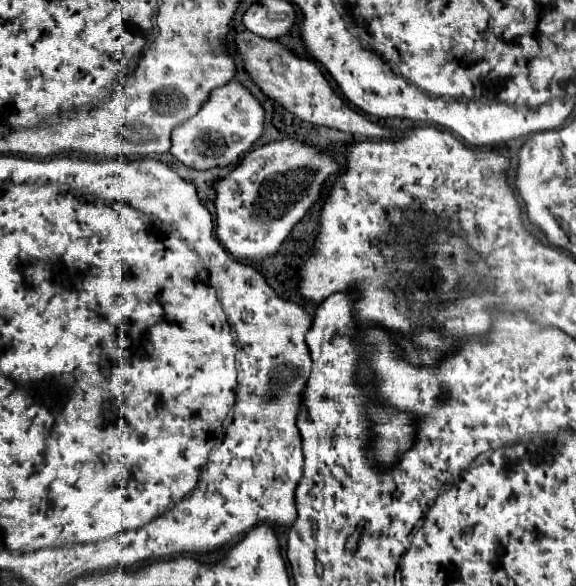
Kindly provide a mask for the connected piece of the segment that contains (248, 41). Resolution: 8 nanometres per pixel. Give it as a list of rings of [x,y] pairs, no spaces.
[[[248,30],[236,34],[234,46],[236,46],[238,56],[244,62],[246,74],[260,88],[260,92],[264,96],[272,98],[274,102],[278,102],[292,116],[296,116],[304,122],[310,122],[314,126],[326,126],[326,128],[342,130],[342,132],[348,132],[354,136],[366,136],[366,138],[378,138],[378,140],[394,136],[390,130],[378,126],[374,120],[352,110],[340,96],[336,96],[314,60],[298,58],[288,48],[284,48],[280,42],[260,38]]]

